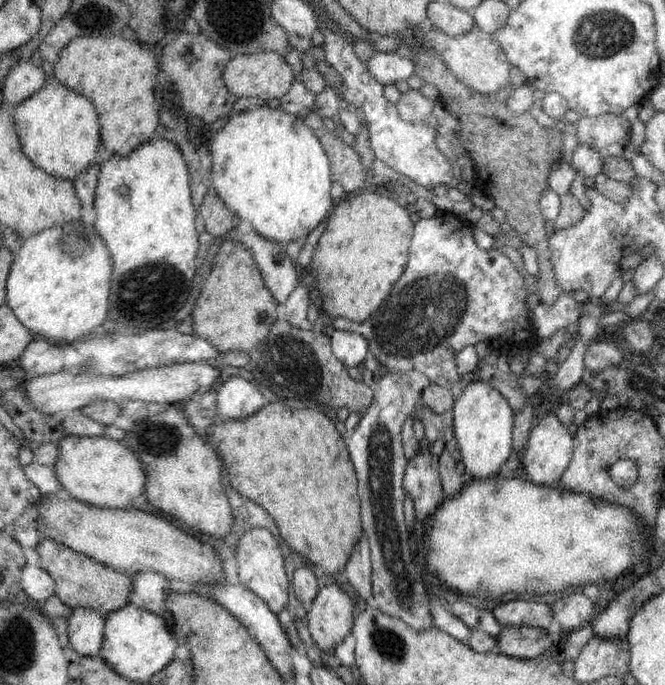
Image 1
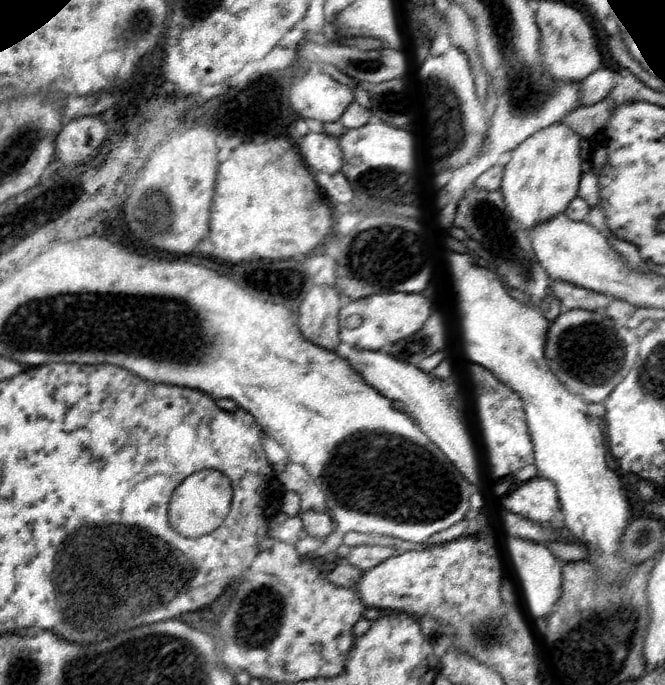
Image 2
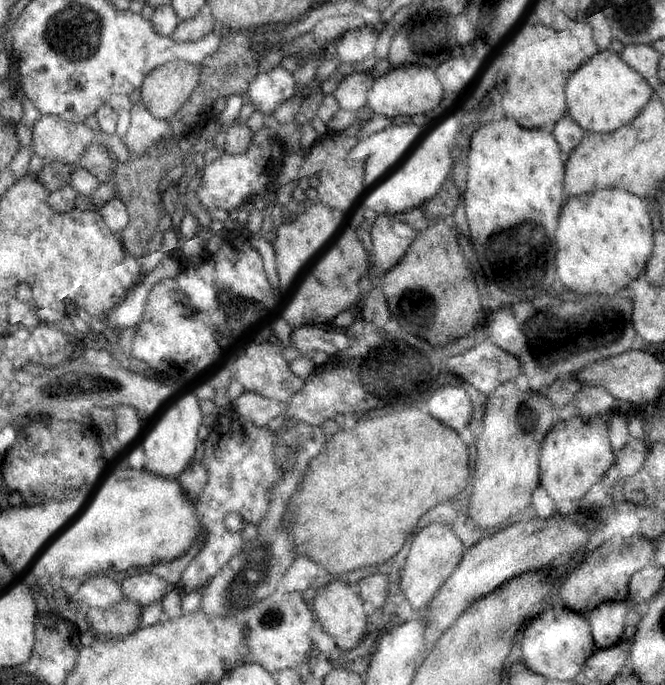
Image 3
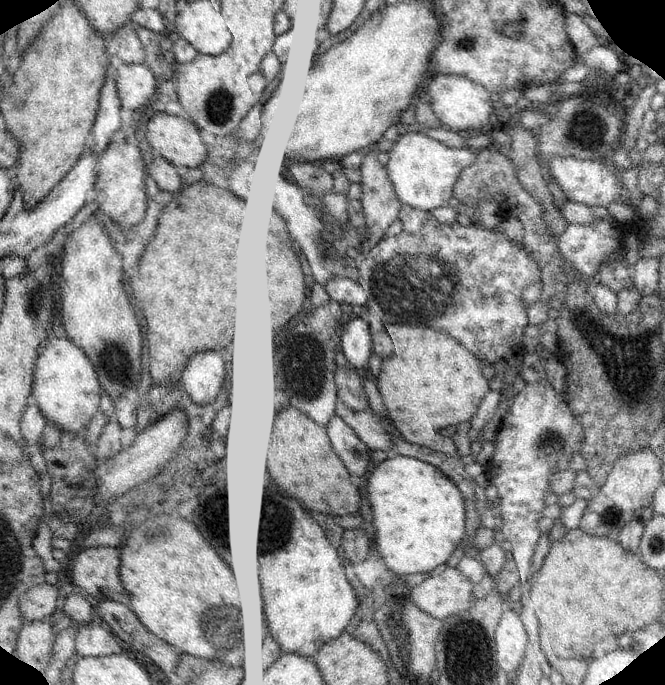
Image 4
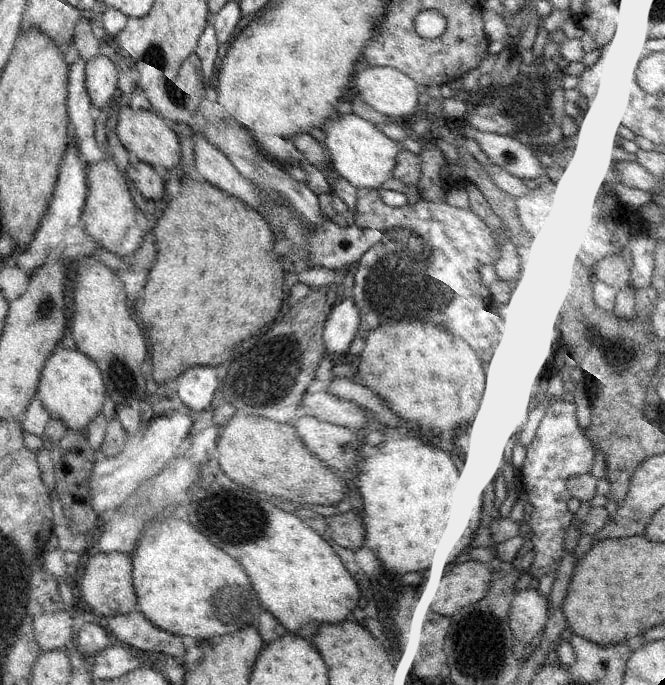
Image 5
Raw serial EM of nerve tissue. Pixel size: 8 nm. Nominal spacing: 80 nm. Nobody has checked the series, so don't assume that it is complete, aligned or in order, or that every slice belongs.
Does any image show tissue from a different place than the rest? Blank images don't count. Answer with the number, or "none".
2

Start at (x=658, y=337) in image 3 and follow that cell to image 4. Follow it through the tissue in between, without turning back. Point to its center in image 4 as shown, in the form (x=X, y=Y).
(x=95, y=573)

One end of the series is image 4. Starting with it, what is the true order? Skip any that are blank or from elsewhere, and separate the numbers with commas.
4, 5, 1, 3

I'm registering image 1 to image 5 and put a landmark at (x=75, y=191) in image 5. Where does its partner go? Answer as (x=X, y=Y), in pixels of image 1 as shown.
(x=253, y=606)

